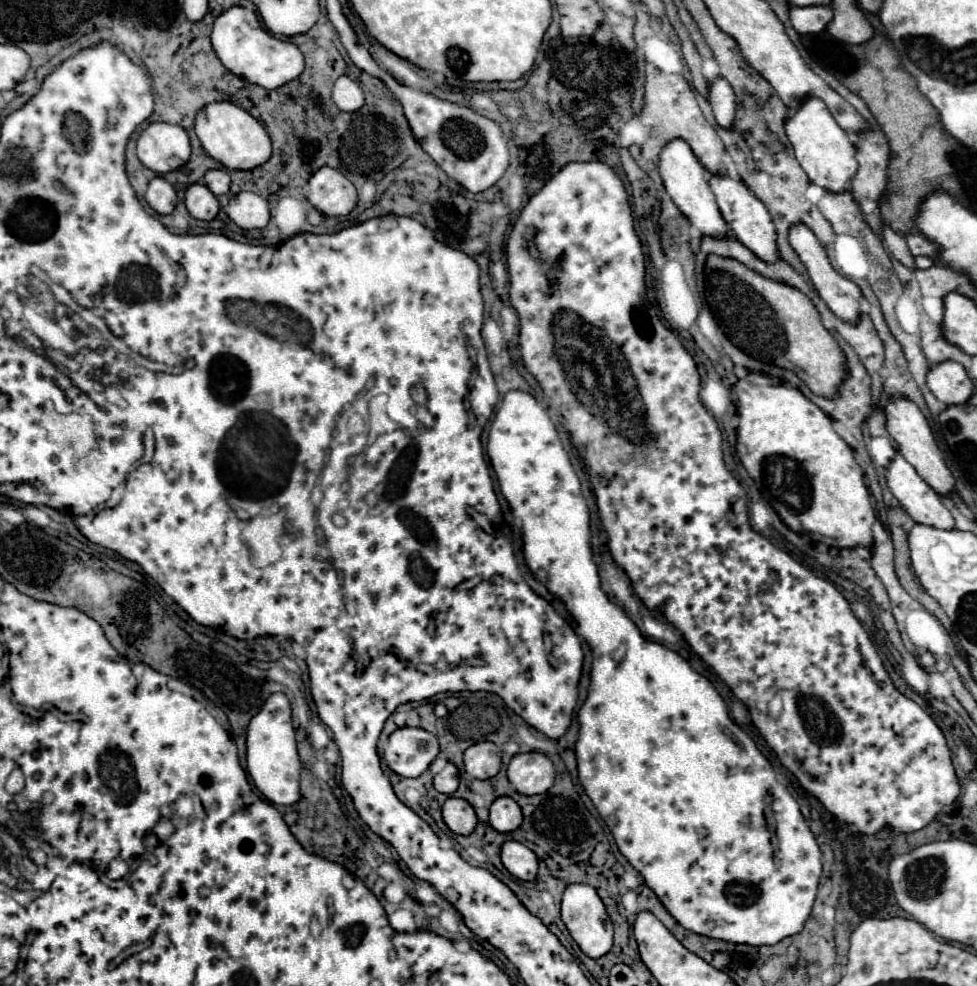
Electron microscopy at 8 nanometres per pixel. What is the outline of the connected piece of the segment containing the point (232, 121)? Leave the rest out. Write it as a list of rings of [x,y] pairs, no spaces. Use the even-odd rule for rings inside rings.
[[[216,101],[206,107],[202,107],[196,113],[194,121],[194,131],[204,147],[204,151],[220,161],[226,169],[254,169],[270,159],[272,147],[270,147],[270,137],[264,131],[262,123],[250,117],[244,109],[230,101]]]

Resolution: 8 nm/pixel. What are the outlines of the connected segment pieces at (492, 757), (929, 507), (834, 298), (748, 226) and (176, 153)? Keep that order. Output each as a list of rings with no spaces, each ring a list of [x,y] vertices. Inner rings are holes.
[[[476,743],[464,753],[464,769],[474,779],[490,779],[500,771],[502,749],[494,743]]]
[[[900,453],[886,467],[886,483],[892,495],[916,523],[934,525],[938,529],[954,527],[954,517],[944,507],[940,495],[914,471],[914,467]]]
[[[794,223],[790,227],[790,231],[788,231],[788,241],[790,241],[792,249],[798,253],[800,261],[804,263],[804,267],[808,271],[810,281],[814,283],[818,295],[824,299],[824,303],[830,307],[830,311],[834,315],[838,315],[840,319],[844,319],[844,321],[856,321],[858,313],[860,313],[858,303],[862,299],[862,293],[860,293],[860,289],[858,289],[856,283],[852,283],[850,279],[846,279],[846,277],[842,277],[840,273],[834,271],[834,267],[828,261],[826,249],[824,249],[824,245],[820,245],[820,241],[816,239],[816,235],[804,223]]]
[[[712,173],[708,183],[710,183],[710,189],[716,195],[716,203],[720,207],[720,213],[722,213],[724,221],[728,223],[728,231],[738,241],[742,241],[754,255],[762,257],[762,261],[776,261],[778,259],[776,231],[774,231],[772,217],[770,217],[768,209],[762,205],[762,201],[758,197],[754,197],[754,193],[742,181],[736,181],[736,179],[728,177],[728,175]]]
[[[150,123],[136,145],[138,159],[154,173],[168,173],[182,167],[190,157],[190,139],[186,131],[170,123]]]

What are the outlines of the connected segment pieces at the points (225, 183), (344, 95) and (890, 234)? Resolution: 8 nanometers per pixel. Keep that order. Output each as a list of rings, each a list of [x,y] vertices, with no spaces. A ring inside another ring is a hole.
[[[212,169],[204,175],[204,185],[214,193],[214,195],[224,195],[230,189],[230,175],[222,169]]]
[[[342,75],[336,79],[332,89],[332,99],[342,111],[358,111],[364,105],[364,91],[358,81]]]
[[[884,225],[884,227],[882,227],[882,239],[884,239],[884,247],[886,247],[888,253],[892,253],[902,265],[914,269],[914,265],[912,265],[914,257],[912,257],[912,253],[906,249],[906,243],[904,243],[904,237],[902,237],[902,235],[898,235],[890,225]]]

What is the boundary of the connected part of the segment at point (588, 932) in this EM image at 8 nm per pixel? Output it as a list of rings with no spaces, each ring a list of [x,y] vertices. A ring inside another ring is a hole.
[[[568,885],[562,895],[562,921],[572,935],[572,939],[578,943],[578,947],[592,959],[598,959],[606,955],[612,947],[612,921],[606,913],[604,903],[600,901],[598,893],[590,885]]]

